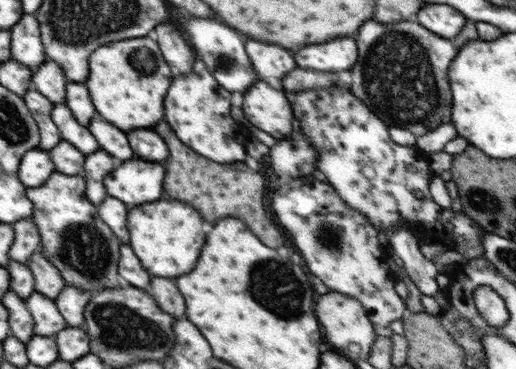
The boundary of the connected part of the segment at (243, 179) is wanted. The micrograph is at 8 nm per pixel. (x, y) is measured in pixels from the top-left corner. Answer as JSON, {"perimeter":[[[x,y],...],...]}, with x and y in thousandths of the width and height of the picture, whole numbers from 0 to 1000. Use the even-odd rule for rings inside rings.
{"perimeter":[[[320,325],[308,331],[300,352],[324,385],[331,412],[331,423],[324,428],[324,482],[328,482],[324,493],[331,499],[331,515],[335,515],[331,531],[339,542],[355,542],[370,553],[401,602],[421,602],[440,580],[452,591],[471,591],[471,602],[479,602],[479,612],[494,623],[494,640],[521,672],[541,672],[548,667],[548,656],[556,656],[556,623],[541,612],[541,596],[525,569],[525,482],[517,482],[517,472],[502,472],[502,461],[486,461],[479,439],[459,439],[459,444],[409,439],[405,444],[401,428],[378,417],[366,396],[351,385]]]}

